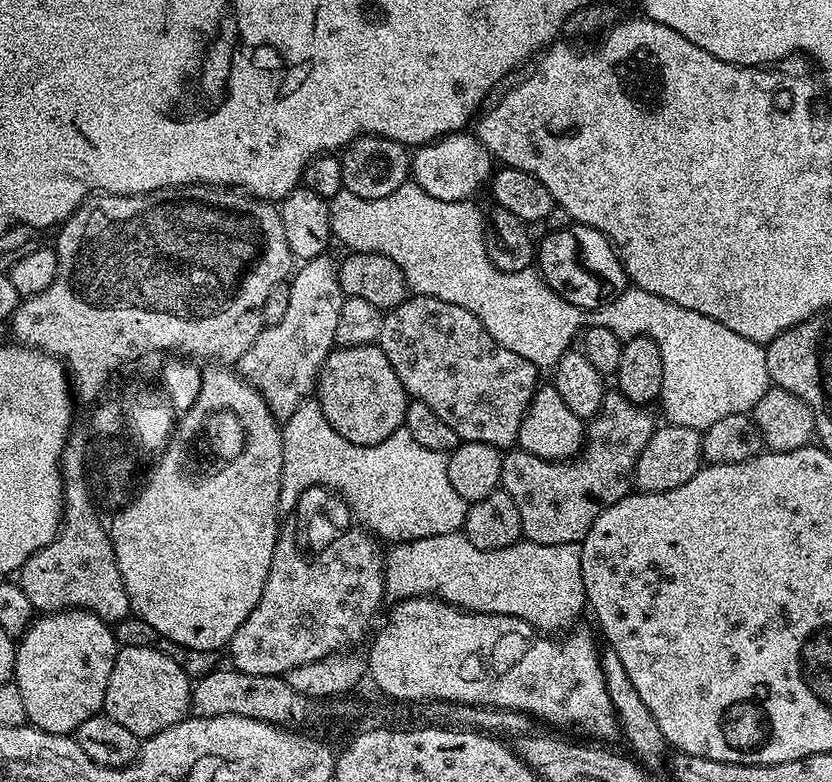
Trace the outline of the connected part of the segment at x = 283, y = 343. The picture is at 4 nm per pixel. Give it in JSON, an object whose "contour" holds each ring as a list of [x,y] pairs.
{"contour":[[[325,254],[305,260],[295,269],[288,284],[290,306],[282,322],[267,325],[238,361],[239,376],[262,394],[266,406],[280,422],[288,420],[300,403],[313,395],[320,368],[336,344],[338,314],[342,314],[345,295],[338,282],[337,261],[330,257]]]}

